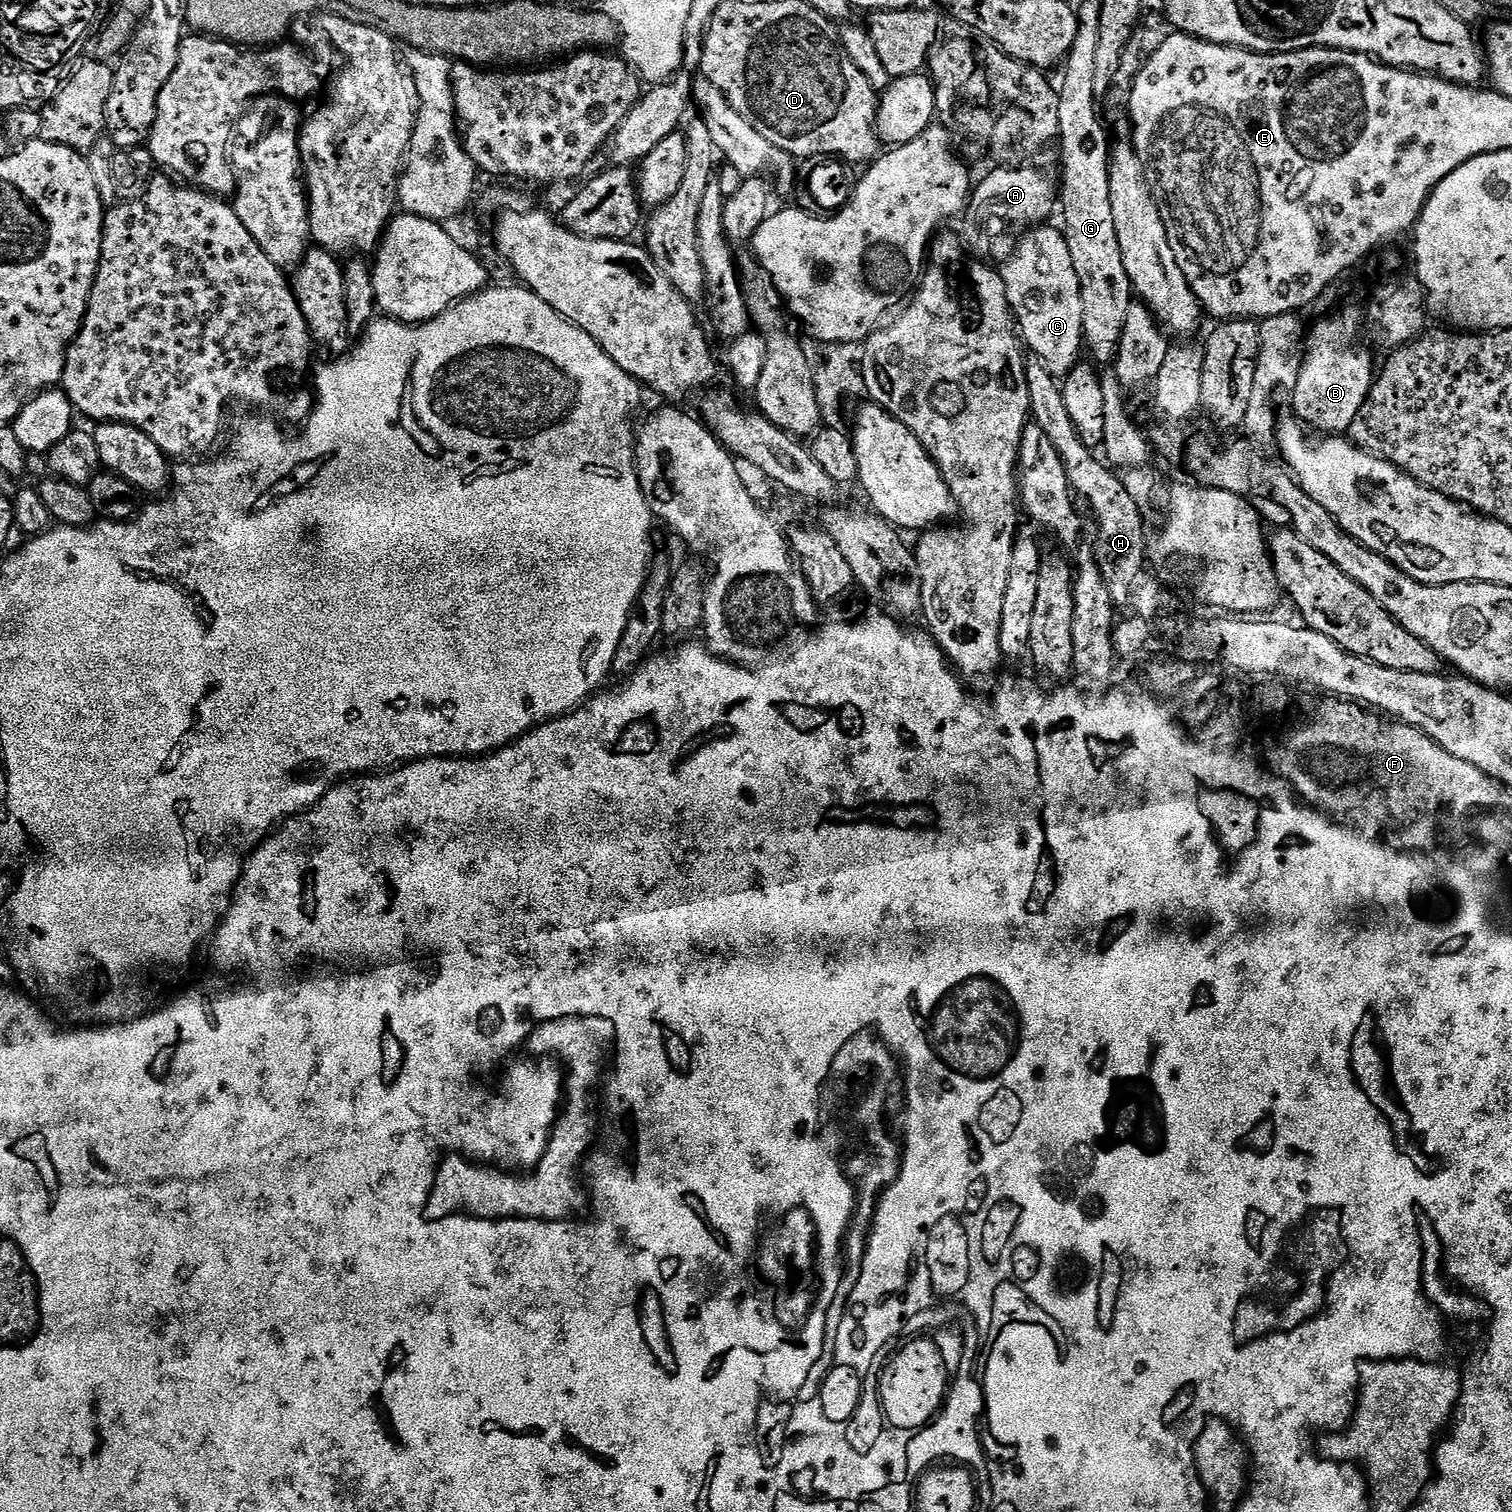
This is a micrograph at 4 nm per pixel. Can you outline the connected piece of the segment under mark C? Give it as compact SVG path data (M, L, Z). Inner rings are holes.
M1048 227L1027 229L998 271L1027 351L1041 360L1052 376L1064 378L1081 362L1080 350L1085 347L1082 290L1063 231Z

